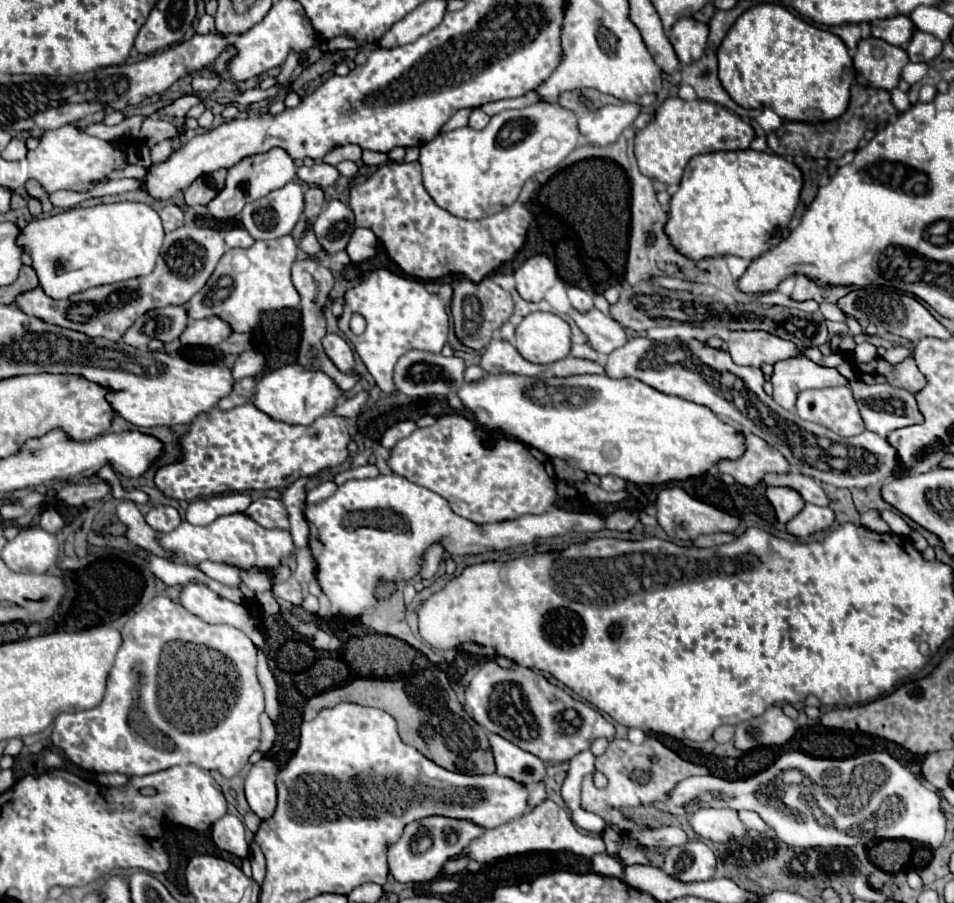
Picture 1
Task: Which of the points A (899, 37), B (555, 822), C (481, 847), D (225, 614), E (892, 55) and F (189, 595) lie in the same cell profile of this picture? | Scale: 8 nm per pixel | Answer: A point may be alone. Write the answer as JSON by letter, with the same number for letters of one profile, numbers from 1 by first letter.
{"A":1,"B":2,"C":2,"D":3,"E":4,"F":3}

